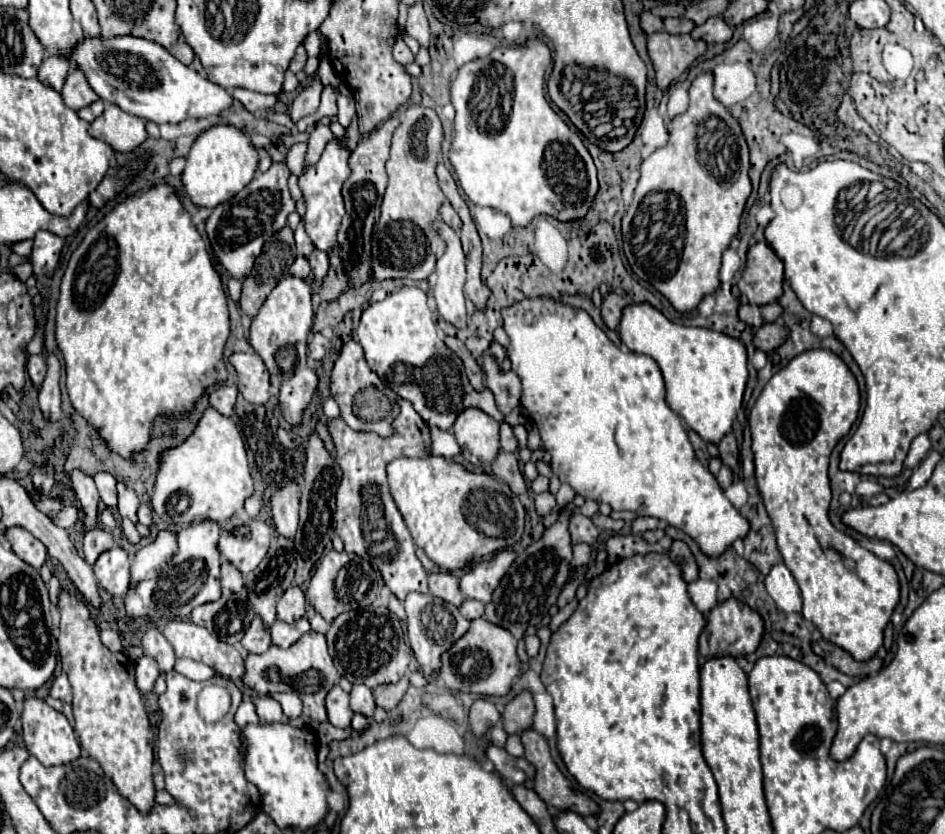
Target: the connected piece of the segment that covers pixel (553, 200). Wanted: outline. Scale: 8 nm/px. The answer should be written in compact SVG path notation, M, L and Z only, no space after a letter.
M527 39L521 45L497 47L489 55L473 59L473 61L461 65L459 71L457 71L457 77L451 83L451 103L455 107L455 135L453 135L453 143L451 143L451 151L449 151L449 161L453 165L453 169L455 169L455 173L457 173L459 185L463 187L465 195L475 205L487 205L487 207L493 207L497 211L507 213L511 217L513 227L529 225L531 219L535 215L539 215L539 213L553 215L559 221L579 219L579 217L583 217L587 213L587 209L589 209L589 205L591 205L591 201L593 201L593 197L597 193L597 171L595 171L595 165L593 165L593 159L591 159L587 147L583 145L581 137L575 131L571 131L571 127L567 127L567 123L551 109L551 105L545 99L543 87L545 87L545 69L547 69L549 57L551 57L551 53L549 53L547 45L541 39Z

